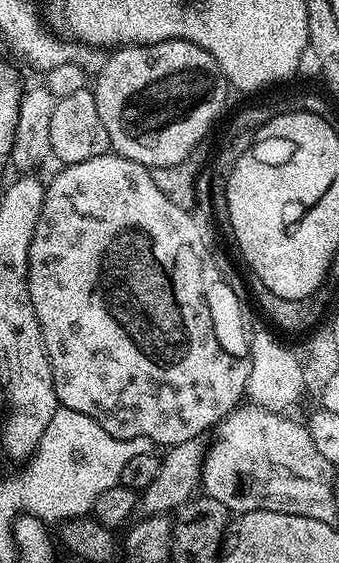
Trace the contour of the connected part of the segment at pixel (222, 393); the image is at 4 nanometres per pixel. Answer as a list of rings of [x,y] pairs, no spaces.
[[[114,151],[97,159],[85,159],[85,163],[64,165],[58,171],[60,173],[45,185],[41,215],[29,247],[27,286],[33,311],[43,332],[43,342],[49,355],[60,406],[81,411],[81,415],[89,415],[89,419],[101,423],[101,427],[109,431],[109,435],[123,441],[146,437],[148,442],[155,444],[156,441],[162,447],[170,447],[194,437],[203,437],[206,429],[207,432],[214,430],[244,400],[251,370],[251,350],[249,343],[221,343],[221,339],[203,337],[203,331],[217,331],[209,304],[209,291],[211,285],[221,284],[225,277],[211,262],[211,257],[203,246],[203,237],[197,233],[197,225],[191,218],[192,214],[186,209],[176,207],[174,203],[169,203],[169,199],[165,199],[165,195],[157,191],[157,183],[153,183],[151,170],[147,166],[120,157]]]

